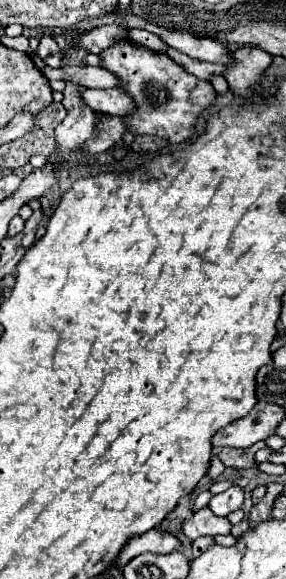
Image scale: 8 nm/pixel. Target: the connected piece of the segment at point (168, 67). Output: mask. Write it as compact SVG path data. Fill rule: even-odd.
M121 40L99 56L103 60L103 68L121 78L121 88L127 90L137 104L137 112L125 118L125 124L135 134L155 134L173 144L187 142L195 134L195 122L201 112L215 102L217 92L211 82L187 74L187 70L167 58L167 54L157 54L131 40Z

